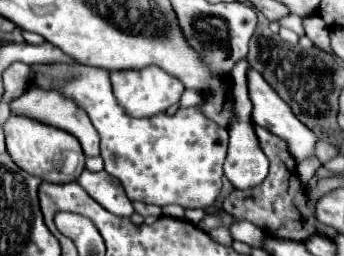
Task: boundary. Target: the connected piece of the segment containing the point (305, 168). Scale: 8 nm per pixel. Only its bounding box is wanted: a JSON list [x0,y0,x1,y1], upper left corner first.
[296,158,321,186]

